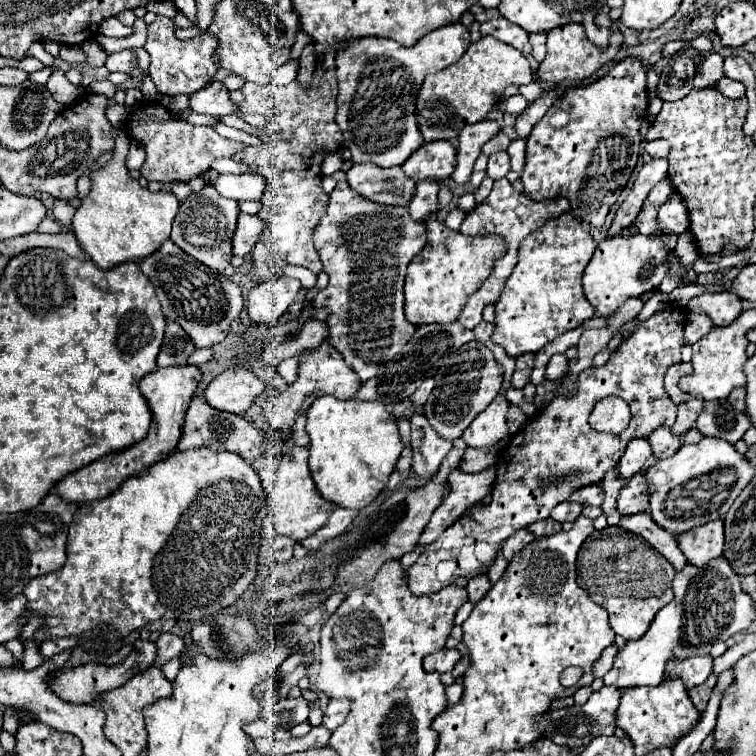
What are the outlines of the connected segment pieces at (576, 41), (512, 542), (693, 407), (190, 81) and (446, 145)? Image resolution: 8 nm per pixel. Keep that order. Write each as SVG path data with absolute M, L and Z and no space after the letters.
M565 24L563 28L555 28L555 32L547 34L547 56L539 64L537 76L549 84L549 88L557 88L563 80L585 80L595 74L603 64L611 62L623 44L623 34L619 40L613 40L607 50L599 50L587 40L585 28L581 24Z
M519 530L519 532L515 532L515 534L503 544L503 556L505 556L505 560L511 562L511 558L513 558L521 548L525 548L527 544L531 544L533 540L535 540L535 536L531 536L529 530Z
M689 398L687 404L681 404L679 412L677 412L677 422L671 428L675 432L675 436L683 436L687 430L695 428L695 422L697 422L697 416L701 410L703 410L703 400L699 400L699 398Z
M157 16L157 20L153 24L147 26L149 34L147 34L147 42L145 42L145 50L151 56L151 64L147 68L155 88L161 94L191 94L197 88L203 88L203 84L211 82L211 78L217 72L215 66L215 48L217 42L211 34L199 34L191 40L179 40L175 38L175 22L171 18L163 18Z
M446 140L427 142L401 166L413 180L449 180L457 164L457 148Z

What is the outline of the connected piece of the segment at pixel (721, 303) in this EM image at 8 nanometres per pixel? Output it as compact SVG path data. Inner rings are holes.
M705 292L689 302L691 312L707 314L713 326L729 326L741 312L741 298L735 292Z

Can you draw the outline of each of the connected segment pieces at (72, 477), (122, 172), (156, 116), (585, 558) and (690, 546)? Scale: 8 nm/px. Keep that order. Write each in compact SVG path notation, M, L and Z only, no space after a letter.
M193 364L187 366L169 366L169 368L157 368L155 372L147 374L141 382L141 394L145 396L151 414L153 414L153 422L149 428L149 434L143 442L137 442L135 446L119 452L119 454L107 454L99 460L95 460L93 464L65 476L55 488L53 492L57 496L61 496L67 502L93 502L93 500L101 500L109 494L113 494L119 484L123 484L123 480L137 476L139 472L143 472L145 468L165 460L171 452L175 452L177 442L181 438L181 428L185 424L185 414L187 408L193 400L193 394L197 390L197 384L201 382L201 370Z
M115 130L115 152L111 162L91 174L91 194L81 200L73 230L87 256L101 268L111 270L123 262L139 262L151 256L171 234L171 222L179 210L179 200L171 192L149 192L127 174L125 156L129 138Z
M159 102L139 104L129 120L131 124L135 124L135 128L127 128L129 136L147 150L147 158L141 166L141 176L155 182L187 182L189 178L195 178L201 172L209 170L213 160L233 156L245 148L245 144L241 142L219 136L211 126L193 126L189 122L173 118L169 110L163 108Z
M621 526L593 532L577 556L577 582L595 604L609 612L611 628L625 640L641 638L655 614L673 600L673 576L675 568L647 540Z
M713 520L713 522L707 522L705 526L691 528L679 534L677 542L687 562L697 568L703 568L707 566L709 560L723 554L723 542L725 542L723 520Z

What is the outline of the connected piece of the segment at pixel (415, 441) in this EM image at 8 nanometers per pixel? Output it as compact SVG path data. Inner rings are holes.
M423 414L411 416L411 446L413 446L413 470L419 476L435 476L441 460L451 450L451 442L441 438L427 422Z

